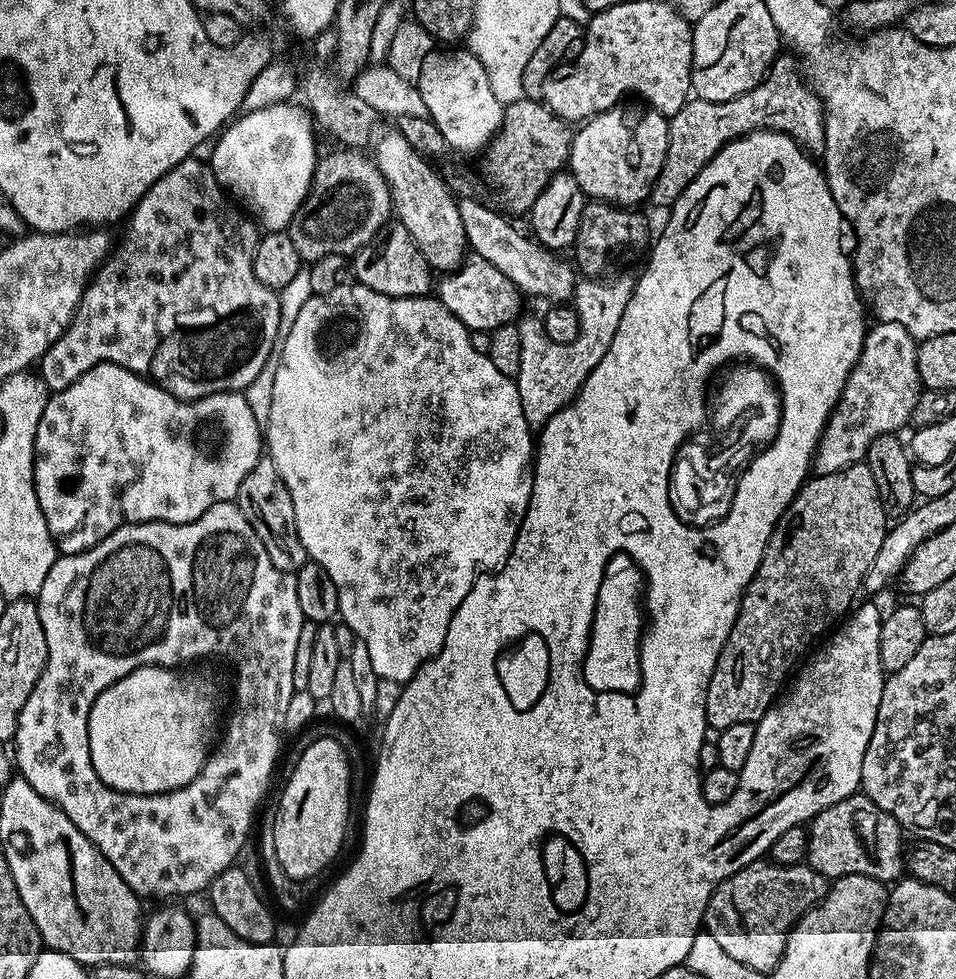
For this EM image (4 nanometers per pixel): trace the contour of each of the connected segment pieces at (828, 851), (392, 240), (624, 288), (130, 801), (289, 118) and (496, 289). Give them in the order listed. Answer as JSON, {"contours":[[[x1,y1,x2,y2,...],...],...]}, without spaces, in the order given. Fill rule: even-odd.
{"contours":[[[853,794,813,816,808,829,807,864,829,878,862,874,875,880,895,882,906,872,905,833,886,810,863,794]],[[398,222,385,227,376,239,355,252,350,260,350,272,355,283,387,296,428,296,431,288,432,291,434,288,434,270,426,262,422,250,418,250,414,238,410,238,410,234]],[[624,272,621,276,609,275,607,278,584,278,577,283,574,307,580,319,580,333,574,342,550,342,542,330,539,319,525,315,518,327,522,338,522,366,514,377,518,398,522,398,522,414,526,414,529,428,543,428,551,416,558,414,579,394,580,387,590,378,594,366,602,362,622,314,626,314,626,302,636,289,636,276]],[[235,502,215,504,210,506,196,520,188,524,166,524,153,522,150,524,124,524,114,530,102,542,84,552,64,554,57,559,56,565,46,574,46,582,42,582,42,590,36,600,36,608,42,618,42,630,46,630,46,650,48,661,44,667,42,678,38,678,38,686,26,698,26,706,22,706,22,714,18,718,18,730,14,741,14,764,19,775,42,798,56,804,74,822,74,826,82,834,86,834,89,842,103,854,118,870,118,874,130,886,130,890,141,898,147,896,192,896,195,892,203,893,222,874,222,870,233,867,239,861,240,851,244,844,249,843,248,831,252,828,252,819,256,816,256,807,260,799,268,792,268,783,272,780,272,771,276,768,276,759,280,756,280,732,285,731,284,719,286,706,290,706,290,698,296,692,293,683,294,656,297,653,298,636,304,622,302,606,298,606,298,590,296,577,293,573,278,570,274,562,270,562,270,554,266,554,266,546,262,546,262,538,254,534,254,526,246,522,246,514,242,514],[199,656,221,656,229,660,236,667,236,701,232,704,232,717,224,728,224,737,220,745,215,745,214,751,202,766,202,770,186,786,175,788,172,792,155,792,147,796,137,792,119,792,102,782,98,778,98,770,94,770,94,762,90,758,90,734,88,733,88,719,90,710,102,694,102,690,109,688,114,682,126,678,135,668,147,664,161,664,163,668,188,666,191,660]],[[292,103,271,104,262,110,237,115,211,145,210,167,220,187,247,209,265,233,287,229,316,172,318,151,312,133,313,117,307,107]],[[475,254,465,255,464,263,441,280,444,281,441,284,439,281,438,284,440,303,446,306,446,310,450,310,450,314,454,314,454,318,458,318,458,322,465,324,469,332,482,330,490,333,498,326,513,323,521,315,521,291,510,278,506,278,498,267,492,266,485,258]]]}

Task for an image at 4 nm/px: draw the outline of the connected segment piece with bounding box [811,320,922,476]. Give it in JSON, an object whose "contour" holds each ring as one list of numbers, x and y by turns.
{"contour":[[880,320,876,325,869,327,864,334,864,345,860,350,860,356,848,375,846,386,842,390,839,402,828,420,828,425,820,435,820,441,816,447,816,454,812,458,811,471,817,476,834,474,838,470,848,468,852,464,861,463,867,457,872,441,889,434,899,433,900,427,906,425,912,419,912,411,919,400,922,391,920,375,918,374,918,360,916,350,918,341,915,336,909,334,906,326,898,326,898,322,886,322]]}

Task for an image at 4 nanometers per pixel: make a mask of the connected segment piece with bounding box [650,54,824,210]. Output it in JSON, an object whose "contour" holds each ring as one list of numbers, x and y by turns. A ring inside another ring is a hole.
{"contour":[[792,54,777,55,772,61,772,67,765,74,764,80,758,82,746,94,730,98,726,102,710,102,699,98,690,98,682,106,682,110,674,113,668,122,668,145,666,146,666,158,662,162,662,170,658,170,658,178,652,187,650,204,656,208,671,209,678,198,702,174,702,170,718,154,718,150,729,147,733,140,739,140,749,136,752,132,784,132,786,135,796,141,805,153,820,154,824,150,824,101,816,95,810,87,797,57]]}

